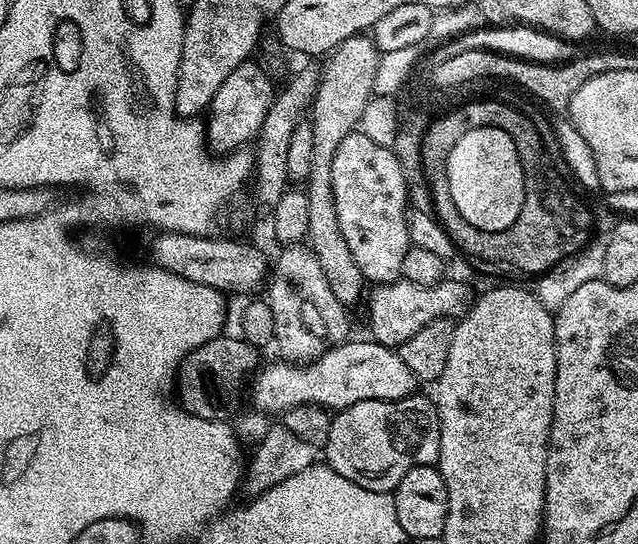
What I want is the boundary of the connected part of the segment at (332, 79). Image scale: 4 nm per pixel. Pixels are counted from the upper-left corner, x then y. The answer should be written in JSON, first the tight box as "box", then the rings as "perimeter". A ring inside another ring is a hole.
{"box":[304,34,379,306],"perimeter":[[[359,34],[340,42],[340,46],[325,57],[326,65],[321,65],[318,89],[308,109],[308,122],[312,126],[312,170],[304,182],[308,198],[308,234],[305,243],[310,252],[316,254],[316,262],[320,262],[324,278],[328,278],[328,290],[332,290],[339,302],[347,306],[353,306],[358,299],[358,303],[363,299],[368,282],[364,274],[360,274],[360,266],[356,266],[352,250],[348,250],[348,242],[344,242],[344,234],[340,234],[340,218],[336,218],[336,198],[332,194],[332,158],[336,158],[340,142],[344,142],[344,138],[348,138],[348,134],[361,125],[364,106],[368,106],[375,95],[379,55],[378,47],[369,35]]]}

